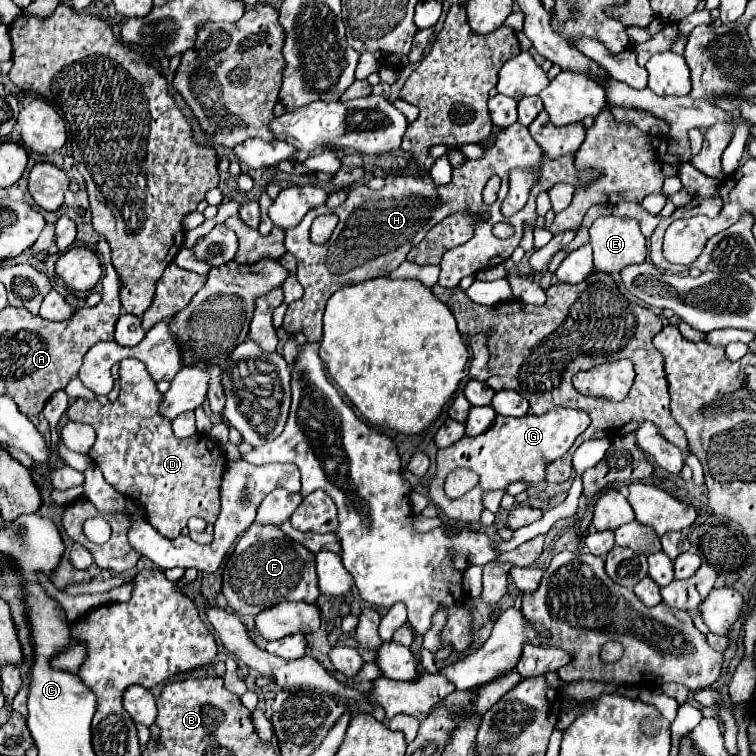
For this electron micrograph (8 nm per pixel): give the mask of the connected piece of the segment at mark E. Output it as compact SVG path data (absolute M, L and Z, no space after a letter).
M600 216L590 226L590 244L594 248L594 268L606 274L640 264L648 256L646 238L632 218Z

